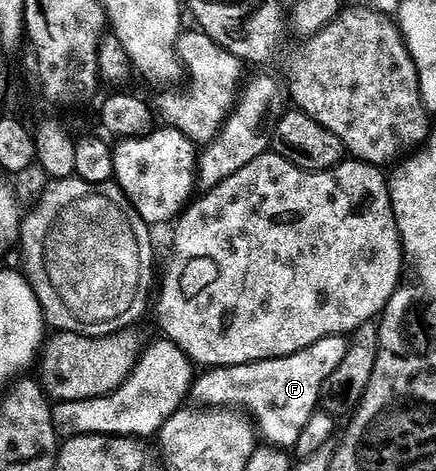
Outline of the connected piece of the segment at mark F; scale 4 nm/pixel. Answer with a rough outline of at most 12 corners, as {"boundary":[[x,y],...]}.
{"boundary":[[347,336],[288,356],[212,368],[207,410],[244,408],[258,435],[294,449]]}

